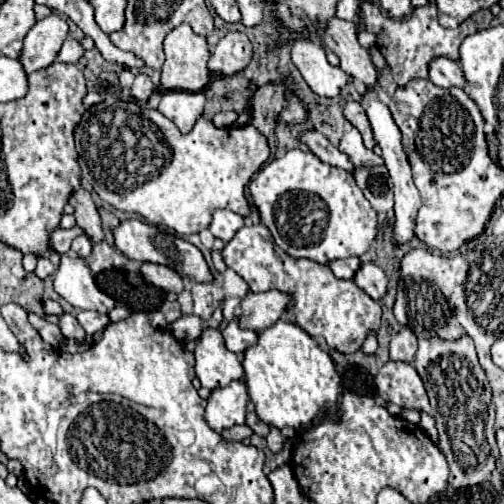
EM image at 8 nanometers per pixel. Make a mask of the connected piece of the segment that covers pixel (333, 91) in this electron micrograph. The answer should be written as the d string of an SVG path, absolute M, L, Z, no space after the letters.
M300 39L292 47L292 63L302 73L308 87L320 97L336 97L346 85L348 75L326 61L324 47L312 39Z

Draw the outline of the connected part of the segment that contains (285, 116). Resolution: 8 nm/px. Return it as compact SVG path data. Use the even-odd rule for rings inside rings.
M292 97L288 107L280 113L280 121L282 123L296 123L296 121L302 121L304 117L306 117L306 113L304 113L304 107L302 107L298 97Z

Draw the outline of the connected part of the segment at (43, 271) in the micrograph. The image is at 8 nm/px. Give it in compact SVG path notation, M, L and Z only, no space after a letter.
M38 259L38 265L36 265L36 275L40 277L40 279L46 279L48 275L52 275L56 271L56 267L54 267L54 263L52 261L48 261L48 259Z

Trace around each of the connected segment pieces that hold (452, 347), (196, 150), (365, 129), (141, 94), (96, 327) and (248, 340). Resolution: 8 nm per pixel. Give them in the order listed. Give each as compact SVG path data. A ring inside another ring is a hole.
M470 335L460 339L420 339L414 367L424 381L424 387L430 397L432 417L438 429L438 447L444 453L450 477L448 485L452 489L464 489L488 481L496 469L496 457L492 455L494 439L494 407L492 407L492 389L488 387L488 377L478 363L474 343Z
M126 101L98 103L86 109L74 139L82 173L102 201L114 205L118 211L138 213L146 223L170 227L180 235L200 233L202 229L206 229L216 209L230 209L242 217L248 217L250 205L244 195L244 187L270 155L266 137L252 123L246 123L244 127L232 125L226 129L218 129L212 119L200 117L194 129L184 135L160 111L150 111ZM122 127L130 129L130 141L122 139Z
M348 101L346 107L344 107L344 117L360 131L360 135L364 139L364 145L368 149L374 149L376 141L372 137L372 127L368 123L368 117L366 117L366 111L362 109L362 105L358 101Z
M142 73L136 75L134 85L132 85L132 89L130 89L132 97L134 97L138 103L146 103L152 91L154 91L154 85L152 85L150 77L148 77L148 75L142 75Z
M80 311L76 315L76 319L80 321L80 325L84 327L84 331L88 335L96 335L98 331L102 331L108 323L110 323L110 317L106 315L100 315L98 311Z
M230 321L228 327L222 331L222 337L224 337L224 343L226 343L226 349L240 355L246 351L246 347L254 345L256 343L256 337L258 333L254 331L248 331L248 329L240 329L238 327L238 321Z

